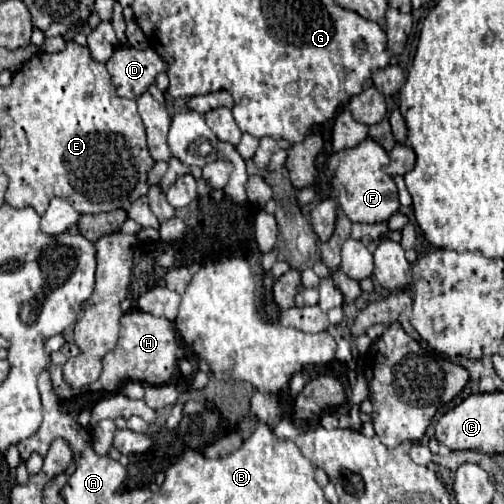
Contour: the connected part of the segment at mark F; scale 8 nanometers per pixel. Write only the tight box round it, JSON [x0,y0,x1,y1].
[327,136,399,224]

